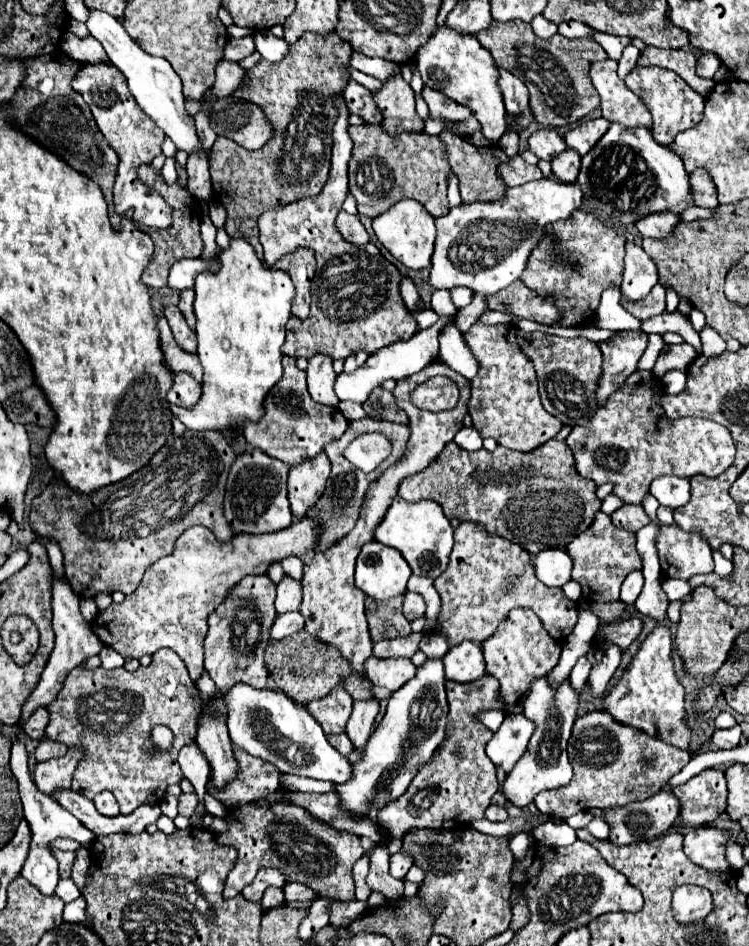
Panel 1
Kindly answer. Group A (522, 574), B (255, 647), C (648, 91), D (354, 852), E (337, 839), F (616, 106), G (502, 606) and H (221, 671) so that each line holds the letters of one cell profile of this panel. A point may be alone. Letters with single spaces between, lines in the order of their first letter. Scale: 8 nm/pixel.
A G
B H
C
D E
F

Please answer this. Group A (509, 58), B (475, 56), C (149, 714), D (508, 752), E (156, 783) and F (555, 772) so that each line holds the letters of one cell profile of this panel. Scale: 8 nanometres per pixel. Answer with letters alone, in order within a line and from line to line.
A
B
C E
D
F

